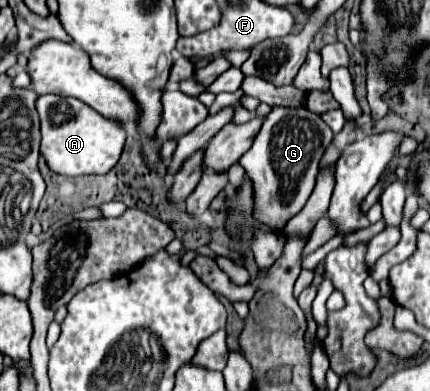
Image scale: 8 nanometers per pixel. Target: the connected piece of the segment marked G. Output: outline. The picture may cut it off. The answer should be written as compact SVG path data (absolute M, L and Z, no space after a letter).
M272 107L252 147L240 157L240 165L254 185L254 215L260 223L284 231L286 221L306 205L318 175L318 161L332 139L334 133L320 115L314 115L304 107Z

